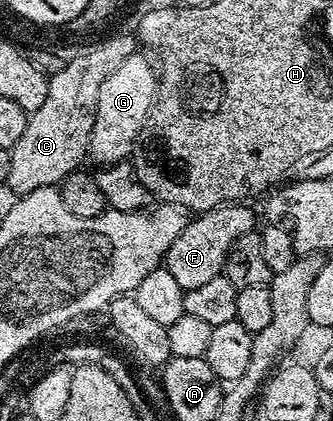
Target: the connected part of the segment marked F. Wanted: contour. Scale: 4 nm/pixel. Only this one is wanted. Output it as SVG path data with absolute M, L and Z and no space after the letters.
M231 202L187 219L184 230L180 230L176 242L172 242L164 257L168 274L172 274L172 278L176 278L184 290L196 290L196 286L201 286L203 282L223 275L226 255L228 250L232 250L232 242L255 231L254 212L246 206L242 202Z

